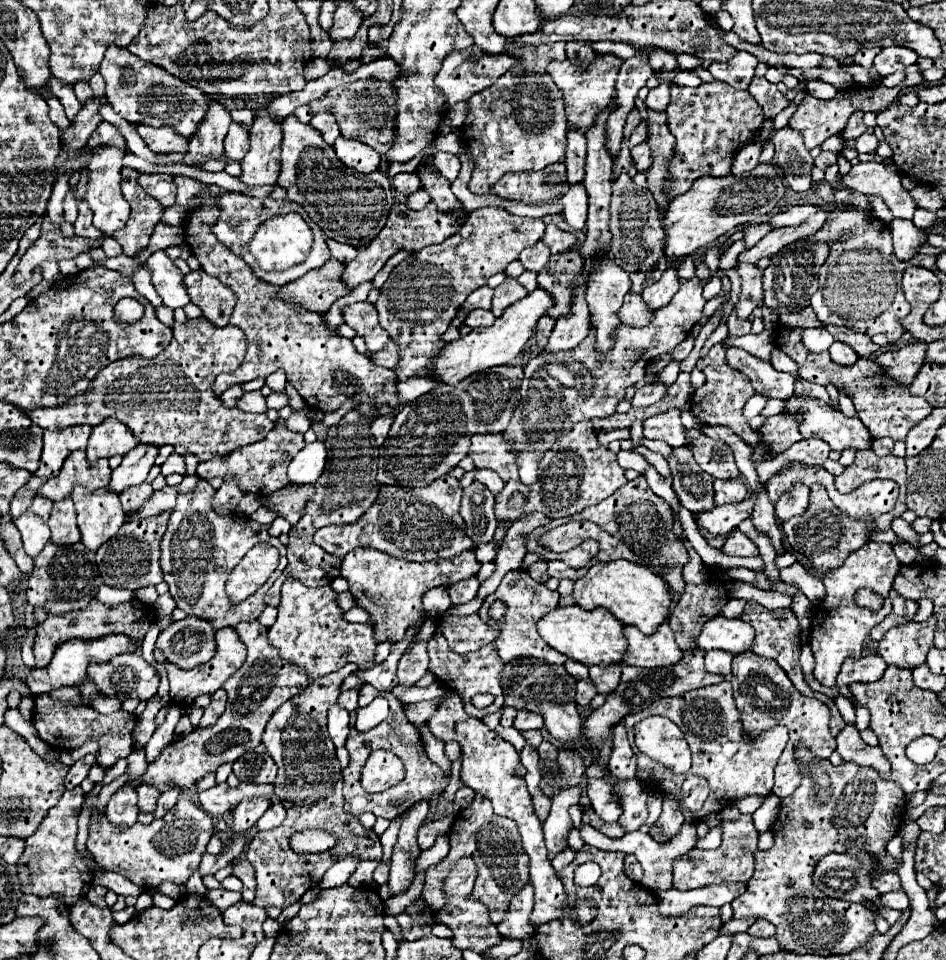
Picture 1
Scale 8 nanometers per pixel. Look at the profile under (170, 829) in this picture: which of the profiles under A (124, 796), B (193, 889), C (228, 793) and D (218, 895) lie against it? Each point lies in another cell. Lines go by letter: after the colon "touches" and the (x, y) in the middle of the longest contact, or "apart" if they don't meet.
A: touches (116, 826)
B: touches (190, 876)
C: touches (205, 810)
D: apart

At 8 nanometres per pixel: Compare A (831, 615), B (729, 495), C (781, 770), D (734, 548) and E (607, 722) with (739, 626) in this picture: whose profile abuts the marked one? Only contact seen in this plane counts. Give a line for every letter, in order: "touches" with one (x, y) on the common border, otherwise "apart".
A: apart
B: apart
C: touches (742, 651)
D: apart
E: touches (699, 648)

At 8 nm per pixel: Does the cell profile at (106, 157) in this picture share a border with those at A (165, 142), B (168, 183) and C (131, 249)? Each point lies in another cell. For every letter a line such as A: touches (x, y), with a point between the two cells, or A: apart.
A: apart
B: apart
C: touches (126, 201)

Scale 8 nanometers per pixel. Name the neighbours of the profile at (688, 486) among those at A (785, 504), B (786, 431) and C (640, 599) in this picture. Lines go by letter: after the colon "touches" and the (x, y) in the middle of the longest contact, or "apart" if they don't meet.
A: apart
B: apart
C: apart

